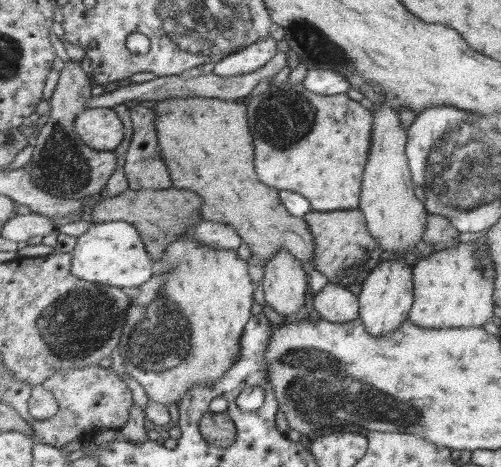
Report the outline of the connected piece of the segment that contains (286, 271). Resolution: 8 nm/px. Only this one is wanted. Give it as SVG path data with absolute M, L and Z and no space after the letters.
M280 249L264 264L263 294L266 305L282 316L288 316L284 315L284 312L302 309L302 304L306 302L306 299L304 299L304 296L306 296L306 274L302 272L296 258L285 250Z

